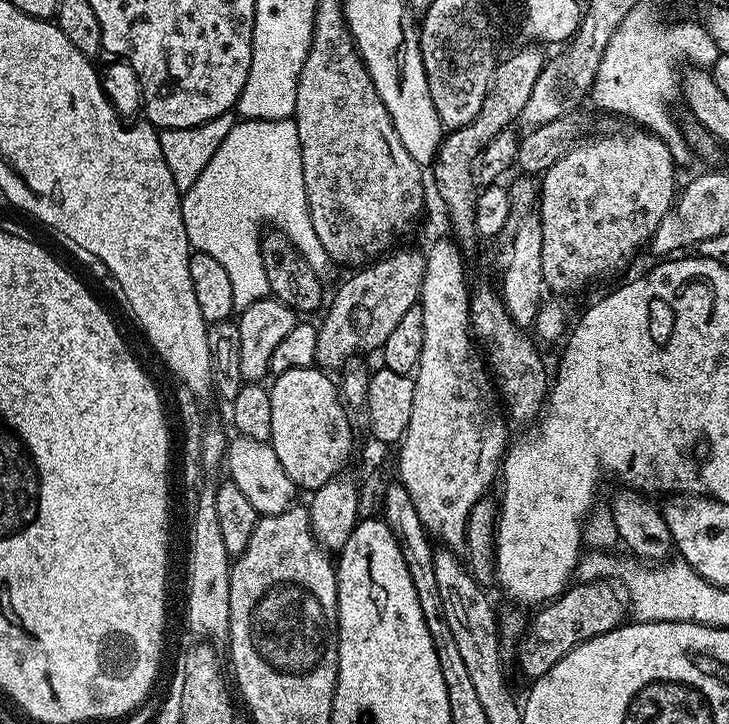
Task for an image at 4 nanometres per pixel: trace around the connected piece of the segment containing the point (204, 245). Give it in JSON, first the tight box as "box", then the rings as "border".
{"box":[180,119,330,310],"border":[[[241,119],[239,123],[229,127],[222,146],[214,150],[214,158],[206,162],[206,170],[198,174],[198,182],[183,193],[180,201],[189,245],[226,266],[236,310],[269,295],[260,249],[264,224],[272,224],[268,226],[288,238],[316,273],[324,274],[330,267],[326,246],[314,234],[312,211],[308,209],[295,119]]]}

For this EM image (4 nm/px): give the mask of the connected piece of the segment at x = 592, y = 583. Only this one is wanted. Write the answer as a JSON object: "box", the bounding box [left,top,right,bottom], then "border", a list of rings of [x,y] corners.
{"box":[516,578,625,678],"border":[[[601,578],[573,583],[561,596],[543,605],[533,620],[527,621],[518,640],[520,649],[517,650],[516,656],[520,659],[521,670],[529,678],[546,674],[562,657],[570,654],[570,650],[574,650],[582,642],[606,634],[625,623],[625,601],[621,593],[620,596],[616,593],[615,586],[607,584],[608,582],[607,579]]]}

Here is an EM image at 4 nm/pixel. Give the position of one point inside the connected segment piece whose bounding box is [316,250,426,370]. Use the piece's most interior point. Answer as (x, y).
(373, 301)

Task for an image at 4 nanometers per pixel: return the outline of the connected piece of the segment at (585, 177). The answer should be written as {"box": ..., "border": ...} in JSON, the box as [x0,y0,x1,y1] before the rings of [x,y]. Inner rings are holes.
{"box":[538,126,678,293],"border":[[[627,126],[605,136],[585,139],[571,148],[539,181],[538,215],[542,224],[542,274],[553,293],[576,292],[591,280],[600,280],[611,272],[620,272],[636,256],[640,247],[652,239],[658,222],[667,214],[678,192],[671,167],[659,164],[652,152],[663,153],[665,146],[654,133],[639,126]]]}

